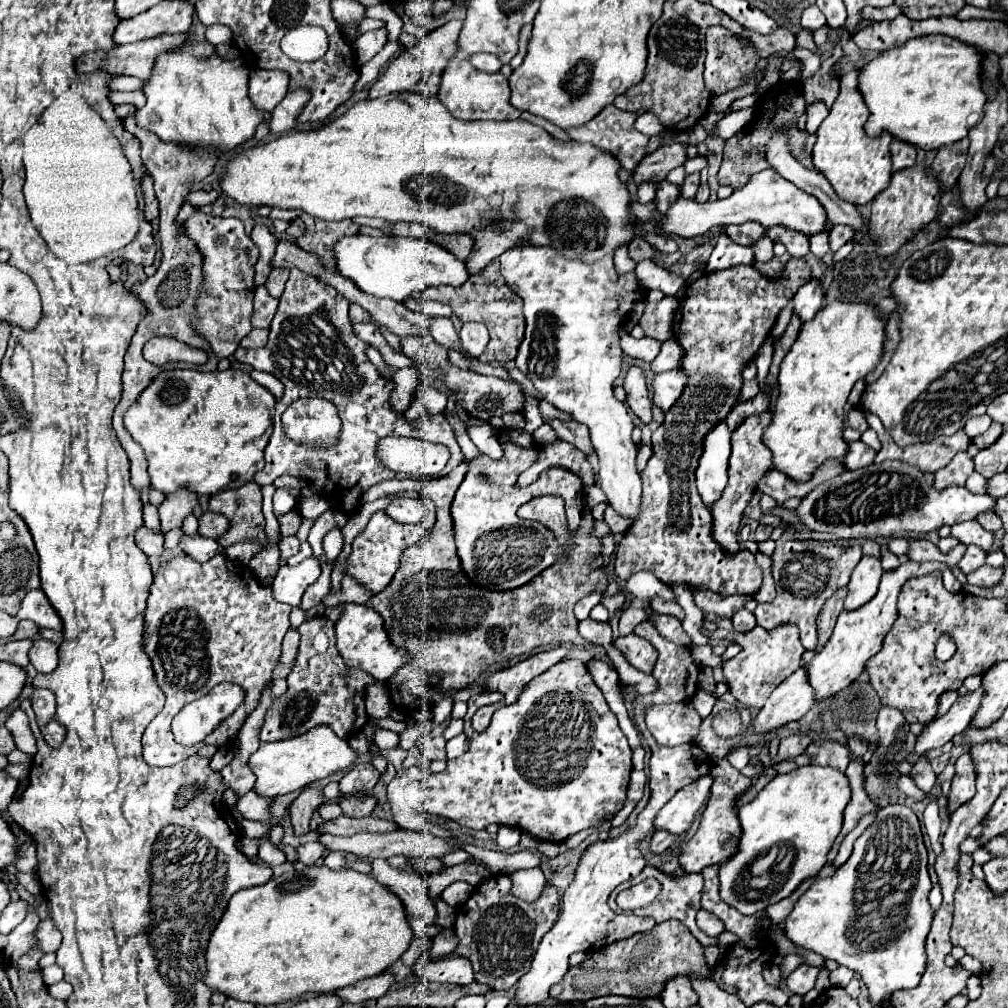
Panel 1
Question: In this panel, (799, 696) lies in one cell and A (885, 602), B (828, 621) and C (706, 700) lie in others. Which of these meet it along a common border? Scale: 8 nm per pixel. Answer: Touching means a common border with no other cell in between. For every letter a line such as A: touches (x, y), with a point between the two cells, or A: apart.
A: touches (810, 683)
B: apart
C: apart

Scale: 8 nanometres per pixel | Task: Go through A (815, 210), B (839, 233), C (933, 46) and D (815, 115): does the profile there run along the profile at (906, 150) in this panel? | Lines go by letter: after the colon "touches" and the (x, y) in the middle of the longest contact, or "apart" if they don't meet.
A: apart
B: apart
C: touches (906, 142)
D: apart

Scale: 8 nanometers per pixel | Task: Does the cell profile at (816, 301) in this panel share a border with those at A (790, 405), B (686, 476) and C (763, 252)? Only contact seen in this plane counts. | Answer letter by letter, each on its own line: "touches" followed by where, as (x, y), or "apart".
A: touches (815, 313)
B: touches (801, 286)
C: apart

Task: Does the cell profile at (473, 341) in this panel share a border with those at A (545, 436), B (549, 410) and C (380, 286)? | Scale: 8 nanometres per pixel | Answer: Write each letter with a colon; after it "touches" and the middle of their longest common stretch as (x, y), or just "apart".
A: apart
B: apart
C: apart

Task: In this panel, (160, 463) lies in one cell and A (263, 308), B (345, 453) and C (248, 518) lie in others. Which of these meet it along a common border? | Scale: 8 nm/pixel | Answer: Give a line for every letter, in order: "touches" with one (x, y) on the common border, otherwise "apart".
A: apart
B: touches (264, 459)
C: touches (231, 488)

